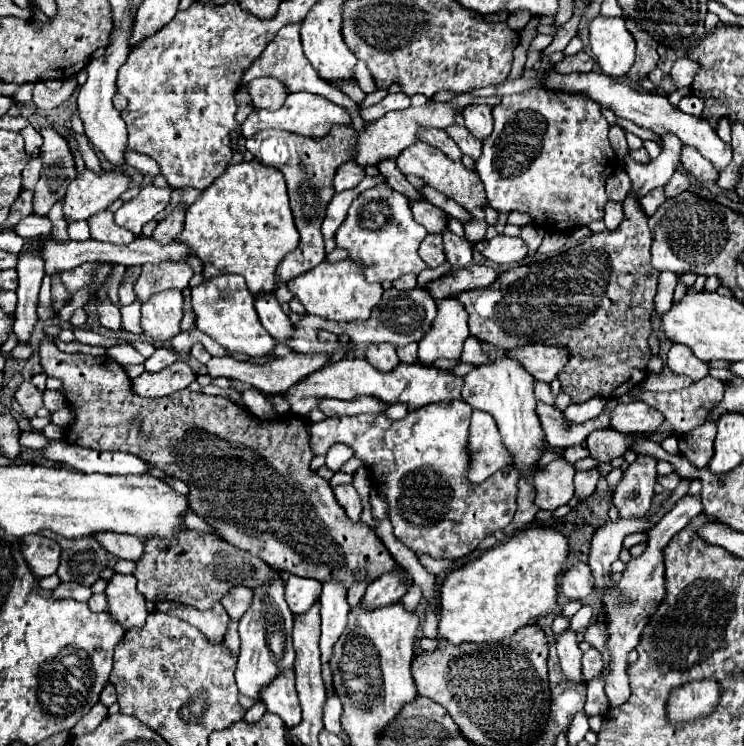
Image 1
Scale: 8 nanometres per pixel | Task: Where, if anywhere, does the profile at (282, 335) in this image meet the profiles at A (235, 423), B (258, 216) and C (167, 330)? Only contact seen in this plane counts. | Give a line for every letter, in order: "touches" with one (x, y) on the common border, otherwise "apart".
A: apart
B: touches (264, 293)
C: apart

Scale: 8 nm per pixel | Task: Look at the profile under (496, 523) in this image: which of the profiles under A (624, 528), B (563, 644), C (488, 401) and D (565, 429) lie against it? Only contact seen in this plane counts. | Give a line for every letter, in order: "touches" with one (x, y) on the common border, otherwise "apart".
A: apart
B: apart
C: touches (515, 471)
D: apart

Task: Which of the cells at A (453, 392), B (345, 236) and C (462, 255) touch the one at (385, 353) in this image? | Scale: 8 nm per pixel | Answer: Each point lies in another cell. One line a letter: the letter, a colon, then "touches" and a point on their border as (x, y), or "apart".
A: touches (378, 369)
B: apart
C: apart

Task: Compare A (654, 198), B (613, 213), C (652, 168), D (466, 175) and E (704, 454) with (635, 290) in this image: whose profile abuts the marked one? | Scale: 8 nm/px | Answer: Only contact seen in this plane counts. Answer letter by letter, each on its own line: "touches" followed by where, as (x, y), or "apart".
A: touches (642, 209)
B: touches (622, 219)
C: touches (635, 194)
D: apart
E: apart

